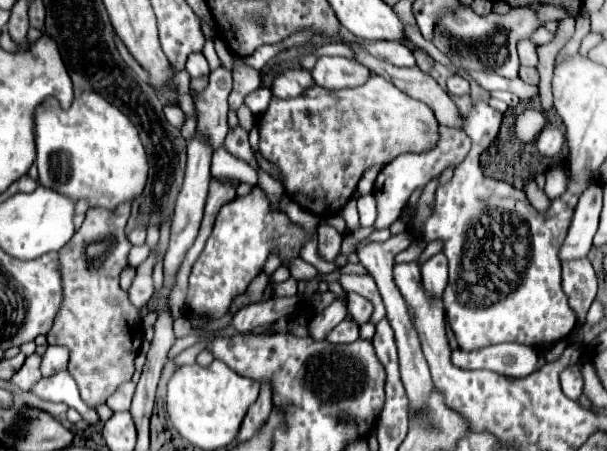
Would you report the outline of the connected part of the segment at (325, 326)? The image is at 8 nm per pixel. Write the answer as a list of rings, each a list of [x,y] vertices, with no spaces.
[[[334,300],[330,306],[326,306],[320,314],[316,314],[316,316],[310,320],[310,324],[308,324],[310,336],[312,336],[314,340],[324,340],[326,334],[328,334],[336,324],[340,324],[346,316],[348,316],[346,300]]]

